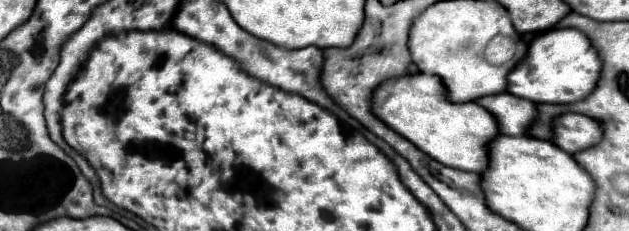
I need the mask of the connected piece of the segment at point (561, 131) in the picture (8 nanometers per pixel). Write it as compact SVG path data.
M579 113L561 115L553 123L553 131L555 131L553 143L561 145L561 149L573 155L589 147L595 147L603 139L601 125L595 119Z

